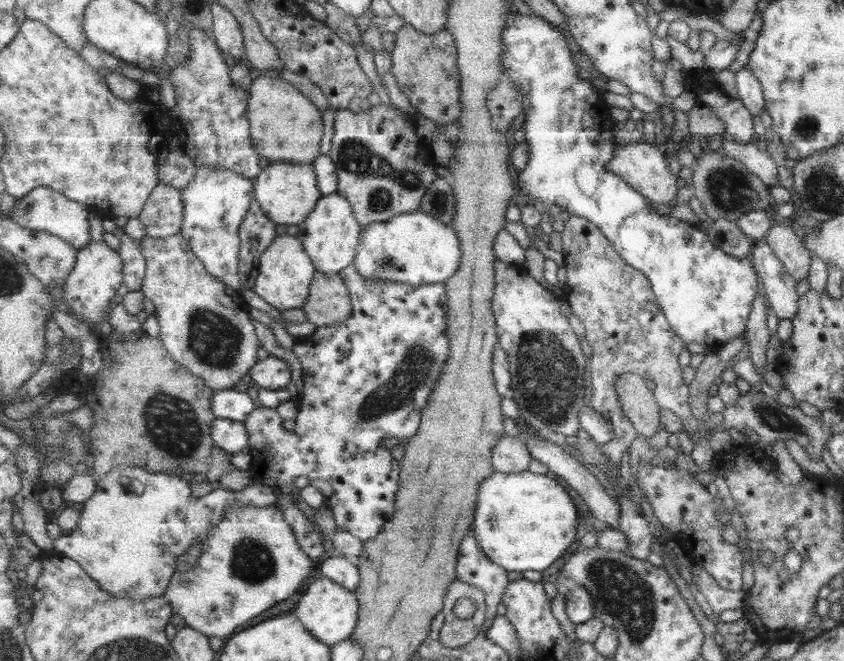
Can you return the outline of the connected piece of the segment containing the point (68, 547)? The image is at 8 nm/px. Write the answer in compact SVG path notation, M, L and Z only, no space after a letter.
M127 465L118 466L113 472L97 477L96 485L95 494L84 502L80 523L70 533L54 540L55 552L76 560L105 591L135 600L162 596L175 574L177 558L193 546L202 546L210 530L223 522L238 502L261 507L276 504L277 498L273 488L256 481L240 491L212 489L210 493L197 498L193 496L189 483L177 473L152 473L146 468Z

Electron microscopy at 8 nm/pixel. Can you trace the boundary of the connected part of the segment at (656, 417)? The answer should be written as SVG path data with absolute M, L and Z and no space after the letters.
M628 372L617 380L616 392L624 412L634 424L636 431L649 438L663 426L662 406L657 402L654 390L645 384L646 378Z

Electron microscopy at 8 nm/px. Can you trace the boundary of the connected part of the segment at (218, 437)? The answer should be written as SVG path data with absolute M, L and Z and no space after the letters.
M216 417L212 422L211 435L216 445L228 453L244 451L251 442L244 423L227 418Z

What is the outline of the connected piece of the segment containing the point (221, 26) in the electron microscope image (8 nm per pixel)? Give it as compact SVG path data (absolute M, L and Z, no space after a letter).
M213 1L212 13L216 45L223 52L233 56L235 61L246 59L245 37L240 21L228 8L225 8L225 5L219 2Z

